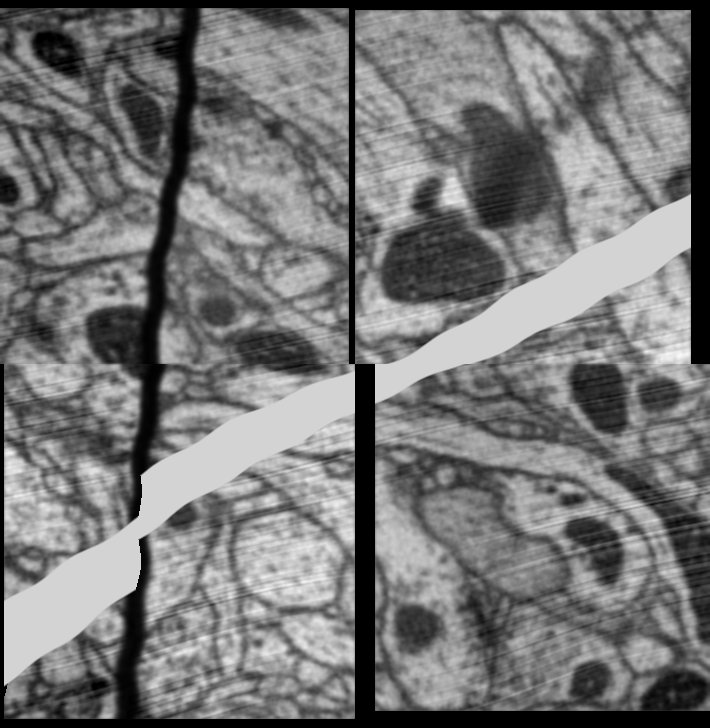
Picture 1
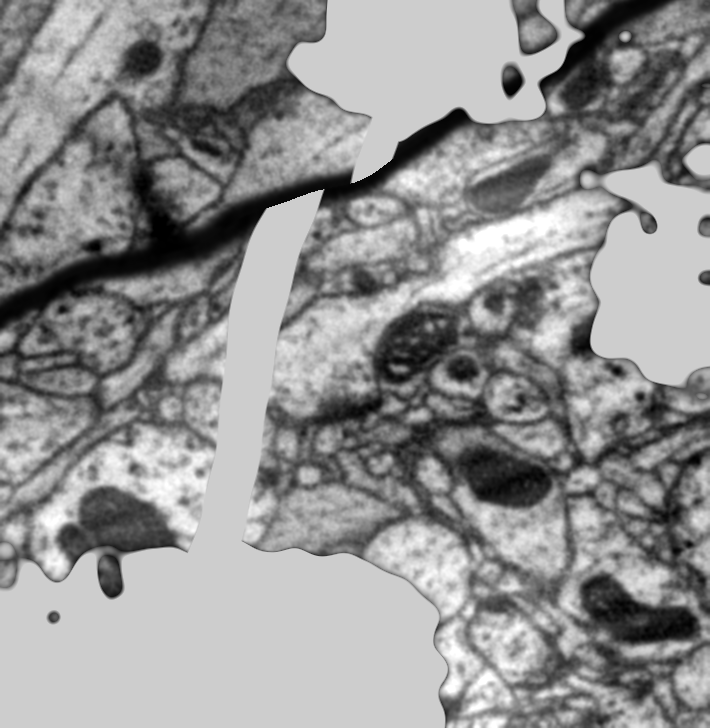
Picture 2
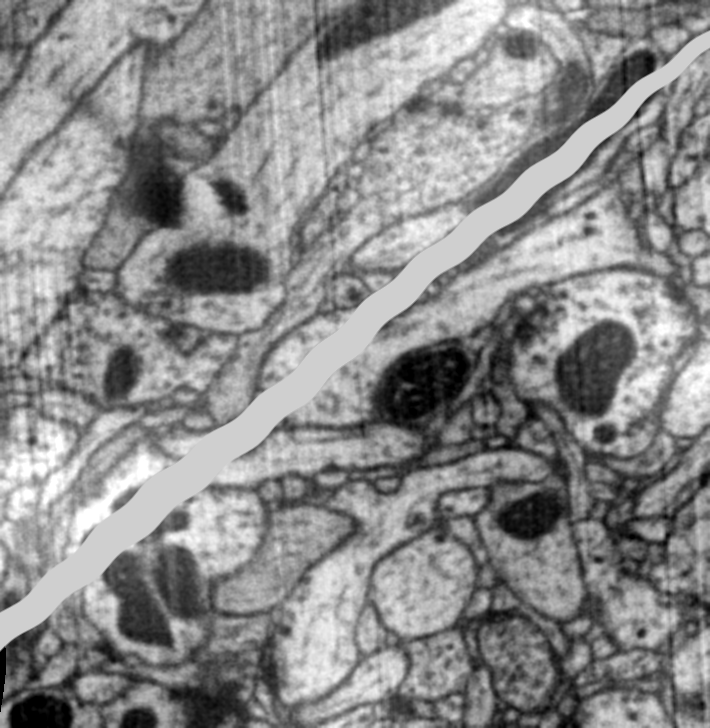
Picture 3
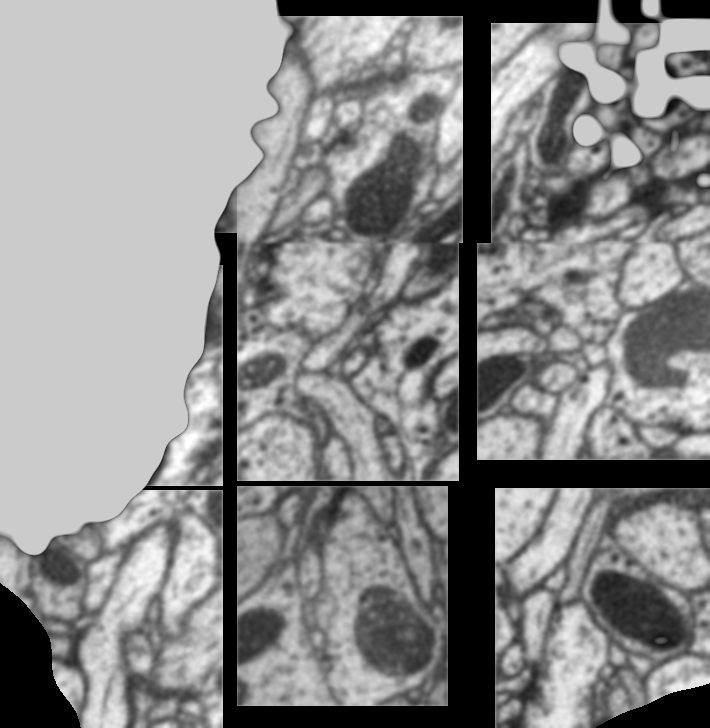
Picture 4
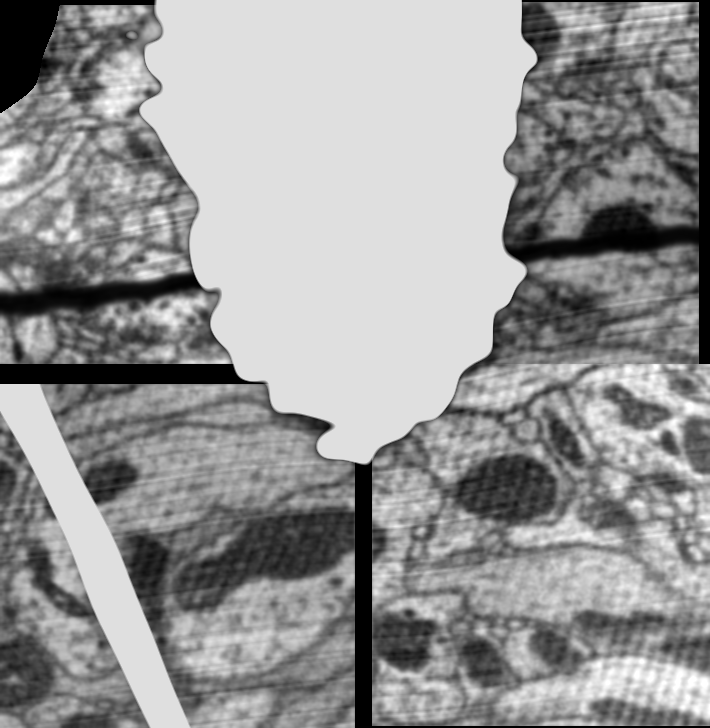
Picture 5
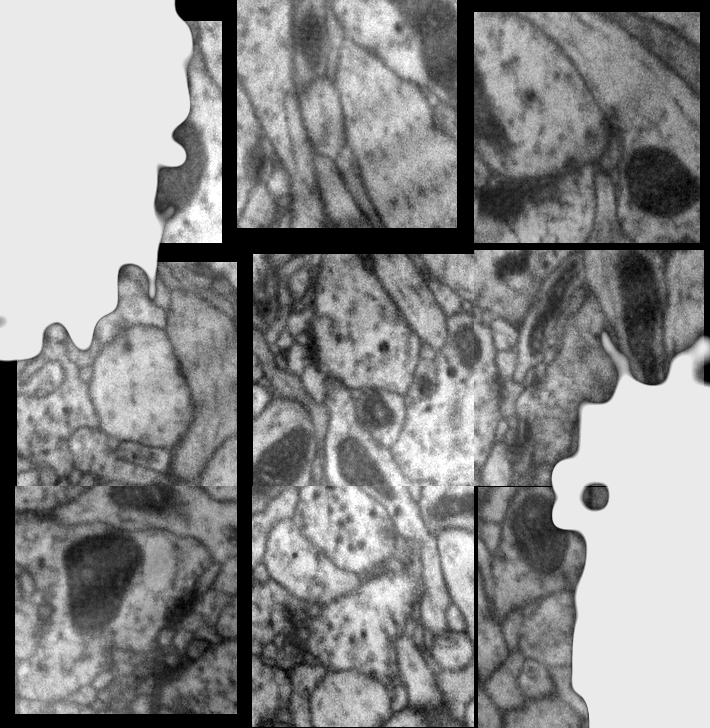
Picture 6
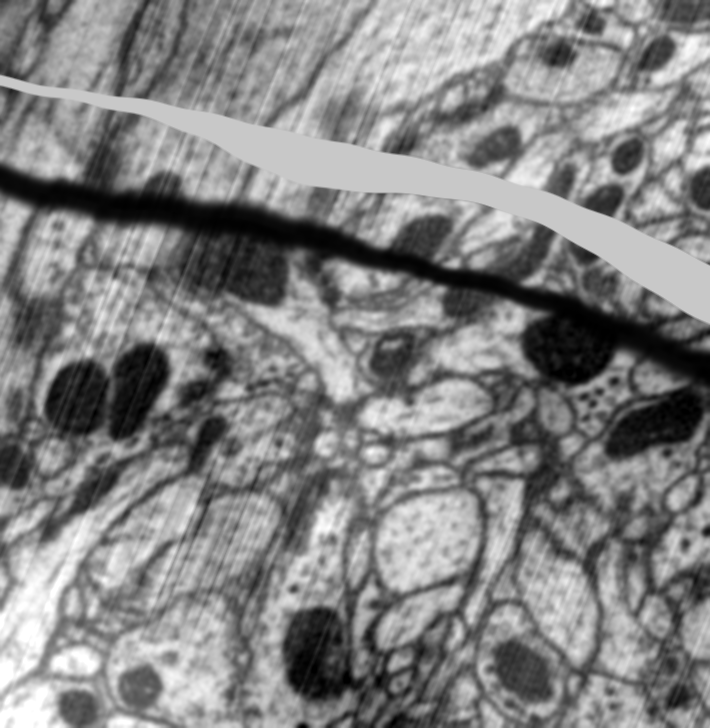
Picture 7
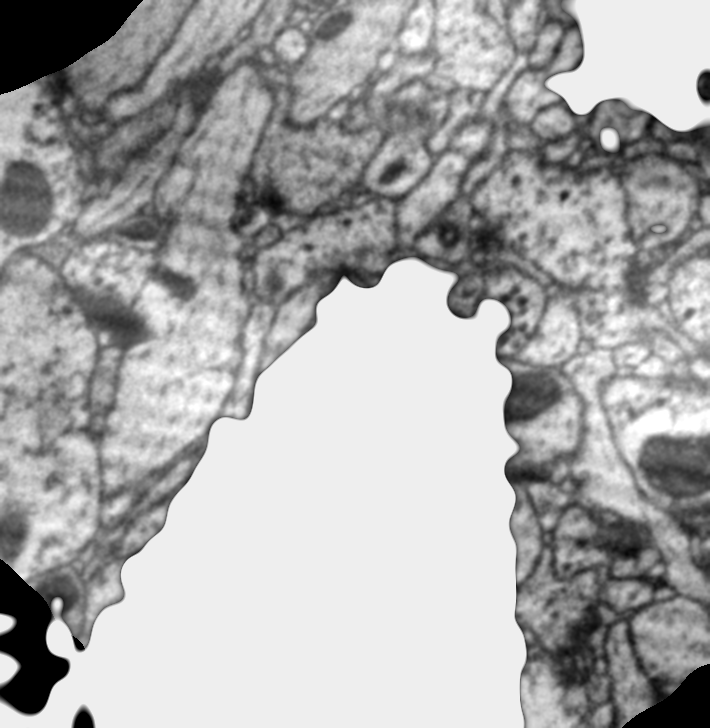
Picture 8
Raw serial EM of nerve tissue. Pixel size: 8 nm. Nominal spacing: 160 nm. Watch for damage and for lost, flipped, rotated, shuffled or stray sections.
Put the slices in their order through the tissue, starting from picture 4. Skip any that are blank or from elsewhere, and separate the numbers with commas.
4, 7, 1, 3, 2, 8, 6, 5

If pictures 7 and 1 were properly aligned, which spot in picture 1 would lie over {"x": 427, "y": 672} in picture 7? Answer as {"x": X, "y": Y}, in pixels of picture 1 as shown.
{"x": 274, "y": 672}

